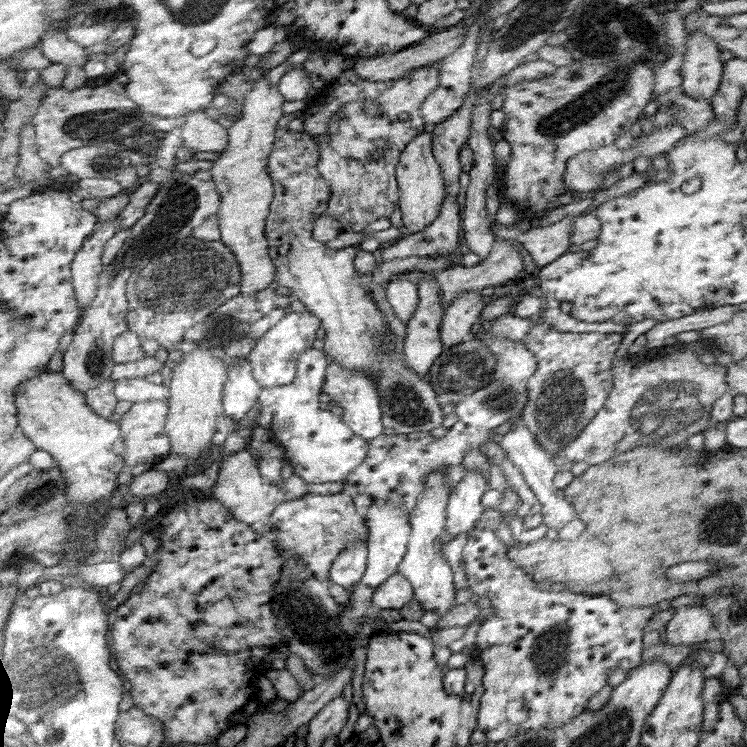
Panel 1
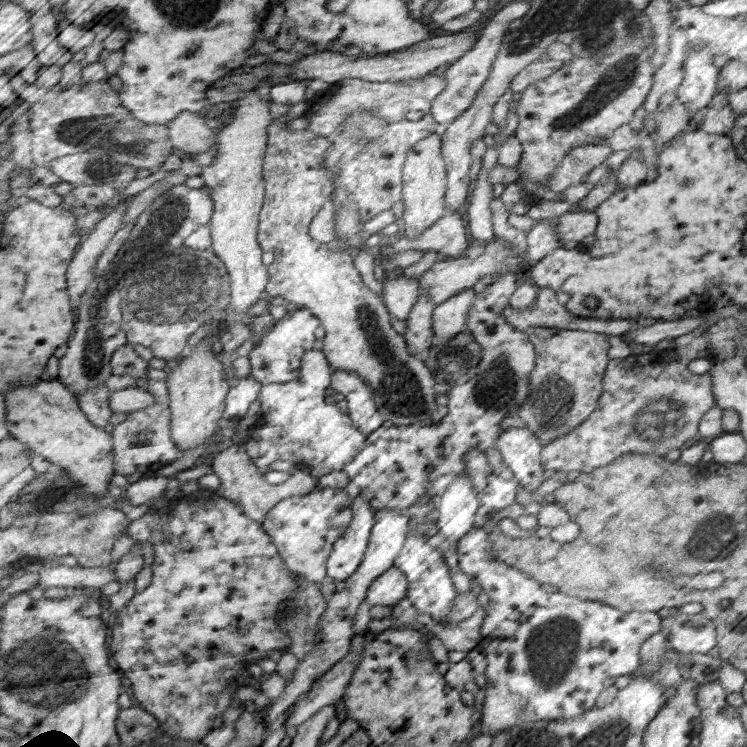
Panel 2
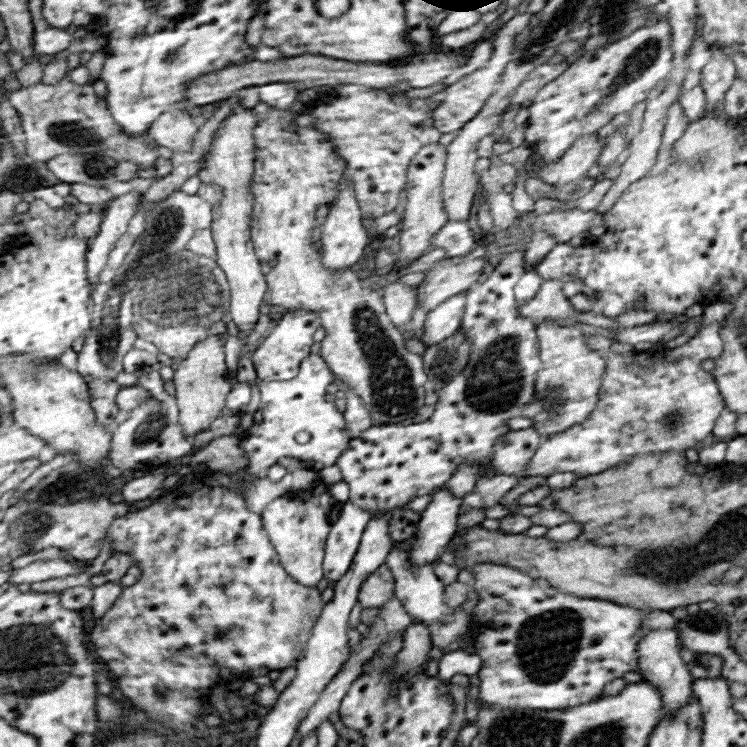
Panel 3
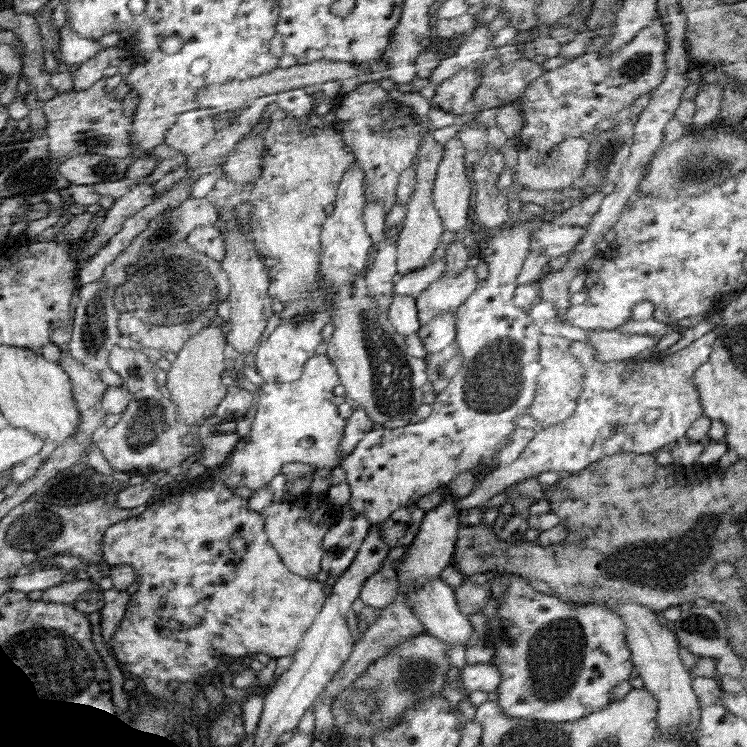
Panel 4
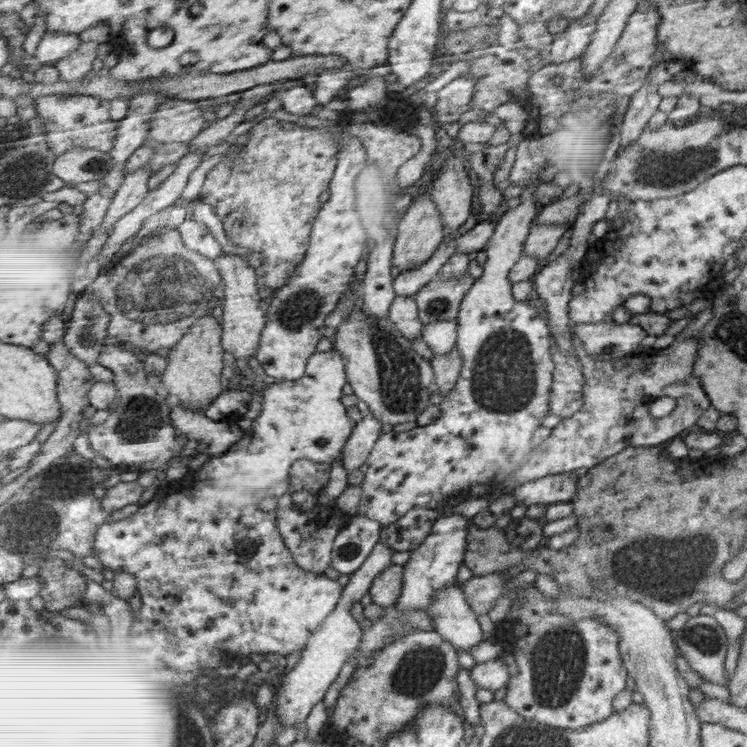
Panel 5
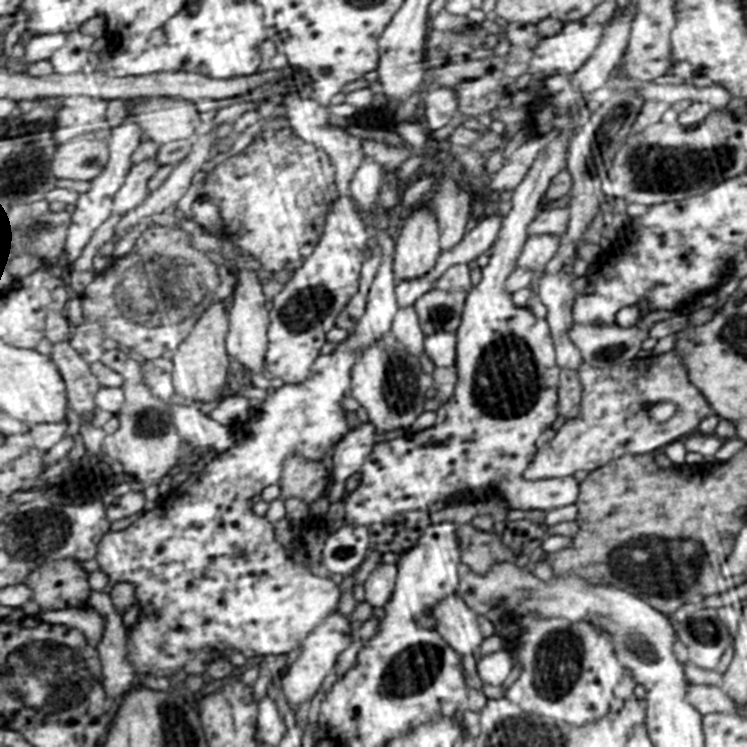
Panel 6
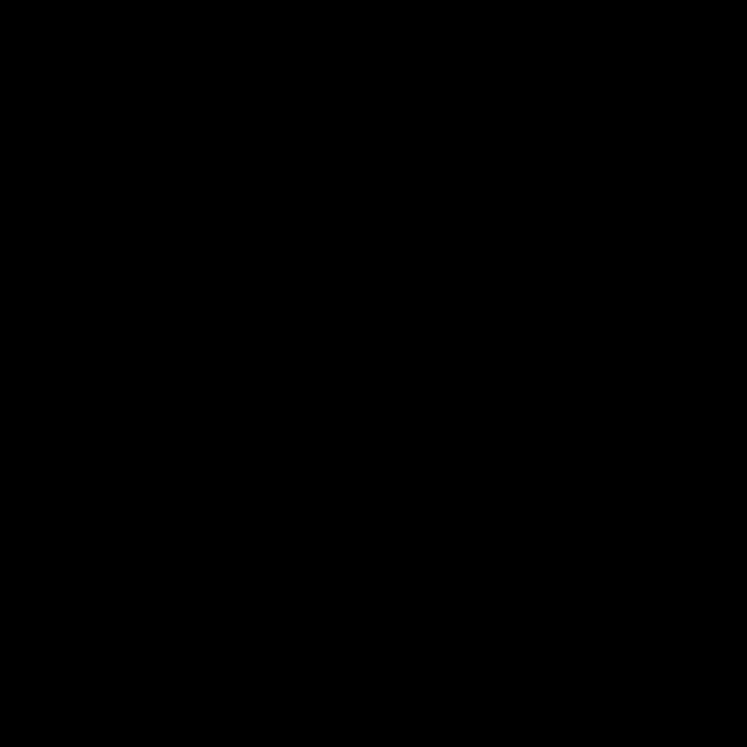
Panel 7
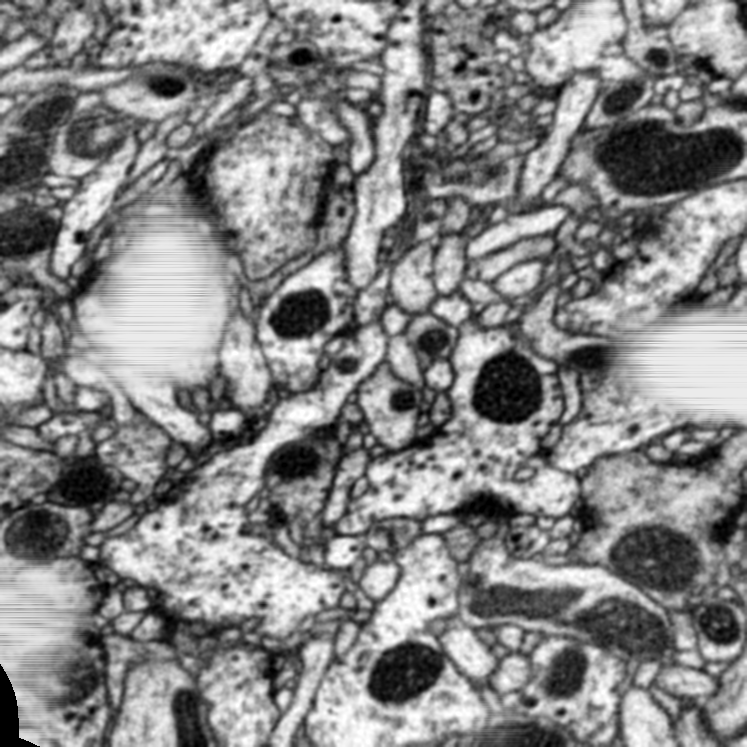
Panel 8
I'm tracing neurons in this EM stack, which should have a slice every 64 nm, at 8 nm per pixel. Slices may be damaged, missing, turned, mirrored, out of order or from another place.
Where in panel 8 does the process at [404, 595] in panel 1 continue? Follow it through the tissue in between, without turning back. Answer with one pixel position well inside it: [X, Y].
[380, 579]

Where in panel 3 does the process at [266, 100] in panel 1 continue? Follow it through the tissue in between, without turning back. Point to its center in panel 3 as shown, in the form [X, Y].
[231, 166]

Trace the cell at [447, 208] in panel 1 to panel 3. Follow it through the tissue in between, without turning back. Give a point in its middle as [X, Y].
[456, 239]

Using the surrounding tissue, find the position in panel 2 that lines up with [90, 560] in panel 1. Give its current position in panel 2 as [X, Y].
[90, 562]

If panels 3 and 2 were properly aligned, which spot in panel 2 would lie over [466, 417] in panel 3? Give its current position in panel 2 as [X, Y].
[477, 418]

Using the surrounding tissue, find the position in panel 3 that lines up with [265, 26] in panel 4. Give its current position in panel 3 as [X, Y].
[242, 18]

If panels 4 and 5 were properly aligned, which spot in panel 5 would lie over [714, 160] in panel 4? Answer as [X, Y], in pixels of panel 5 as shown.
[695, 154]

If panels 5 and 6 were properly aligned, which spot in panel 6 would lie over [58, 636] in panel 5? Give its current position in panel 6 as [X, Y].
[50, 636]

